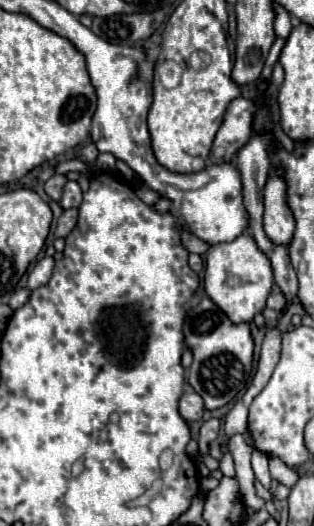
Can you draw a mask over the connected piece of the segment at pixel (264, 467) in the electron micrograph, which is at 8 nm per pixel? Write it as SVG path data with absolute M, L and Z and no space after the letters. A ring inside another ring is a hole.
M260 451L252 453L252 469L254 469L256 477L260 479L260 483L268 489L272 477L270 477L270 471L268 471L268 457L264 453L260 453Z

